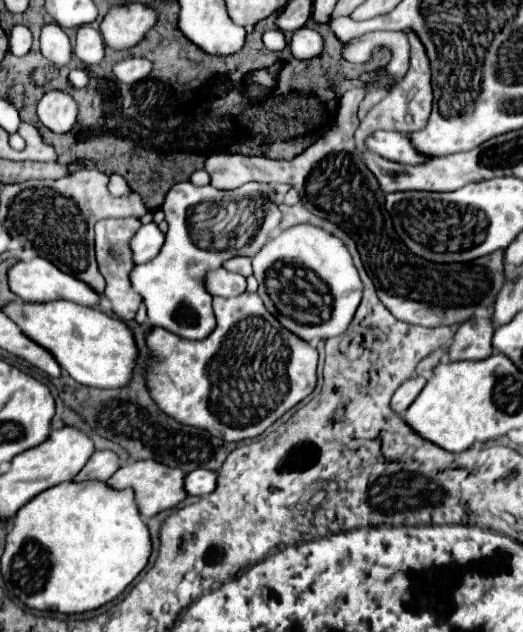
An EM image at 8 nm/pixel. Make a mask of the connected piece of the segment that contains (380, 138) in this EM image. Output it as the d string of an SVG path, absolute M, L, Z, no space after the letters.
M398 131L372 133L366 141L366 149L382 155L384 159L390 159L396 163L406 163L406 165L418 165L428 159L428 157L420 155L418 151L414 151L414 147L410 145L410 139Z

